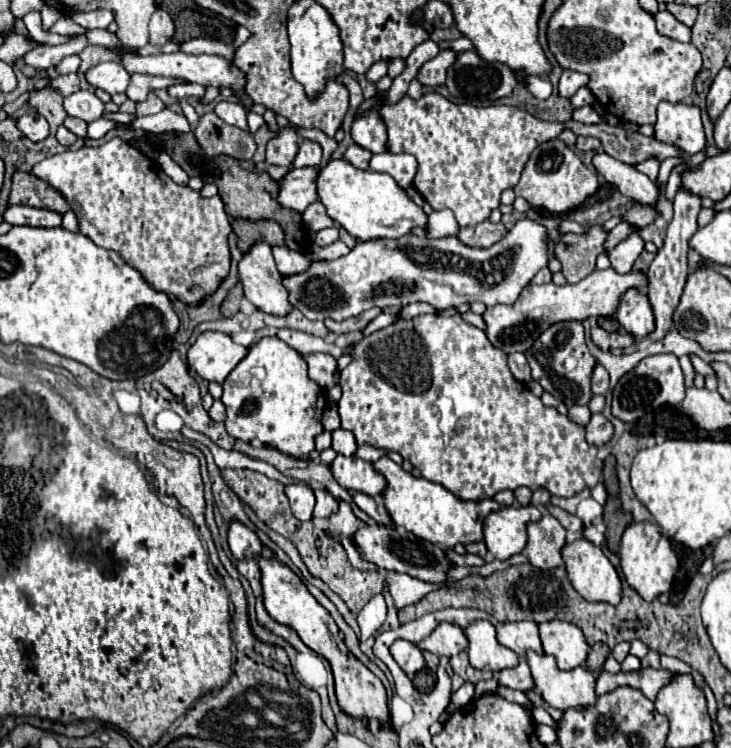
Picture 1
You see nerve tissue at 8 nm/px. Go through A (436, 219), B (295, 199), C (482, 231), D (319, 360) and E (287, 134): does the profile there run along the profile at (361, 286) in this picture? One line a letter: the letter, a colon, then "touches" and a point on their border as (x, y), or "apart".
A: touches (431, 238)
B: apart
C: touches (478, 247)
D: apart
E: apart

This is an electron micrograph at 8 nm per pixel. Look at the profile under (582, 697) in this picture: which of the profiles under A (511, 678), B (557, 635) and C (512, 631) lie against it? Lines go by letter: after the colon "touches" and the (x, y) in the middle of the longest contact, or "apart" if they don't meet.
A: touches (530, 671)
B: touches (558, 666)
C: touches (533, 650)

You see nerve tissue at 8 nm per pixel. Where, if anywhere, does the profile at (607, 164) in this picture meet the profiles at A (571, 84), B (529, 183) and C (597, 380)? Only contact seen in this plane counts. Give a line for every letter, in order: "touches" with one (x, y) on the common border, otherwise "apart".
A: apart
B: touches (598, 175)
C: apart

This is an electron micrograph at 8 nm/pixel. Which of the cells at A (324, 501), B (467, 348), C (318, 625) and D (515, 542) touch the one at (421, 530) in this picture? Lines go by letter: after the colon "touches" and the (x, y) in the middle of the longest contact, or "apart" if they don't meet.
A: apart
B: touches (454, 493)
C: apart
D: touches (484, 519)

